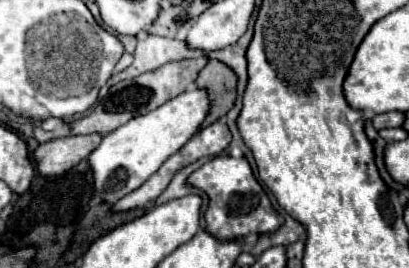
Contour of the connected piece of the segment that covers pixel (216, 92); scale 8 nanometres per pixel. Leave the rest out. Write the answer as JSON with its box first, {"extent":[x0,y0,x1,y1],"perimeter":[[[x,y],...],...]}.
{"extent":[198,59,238,127],"perimeter":[[[210,59],[208,65],[200,71],[198,87],[208,89],[210,99],[212,99],[210,113],[208,113],[202,127],[218,121],[220,117],[224,117],[234,107],[236,95],[238,95],[236,83],[238,83],[238,77],[232,71],[232,67],[228,67],[226,63],[222,63],[218,59]]]}

